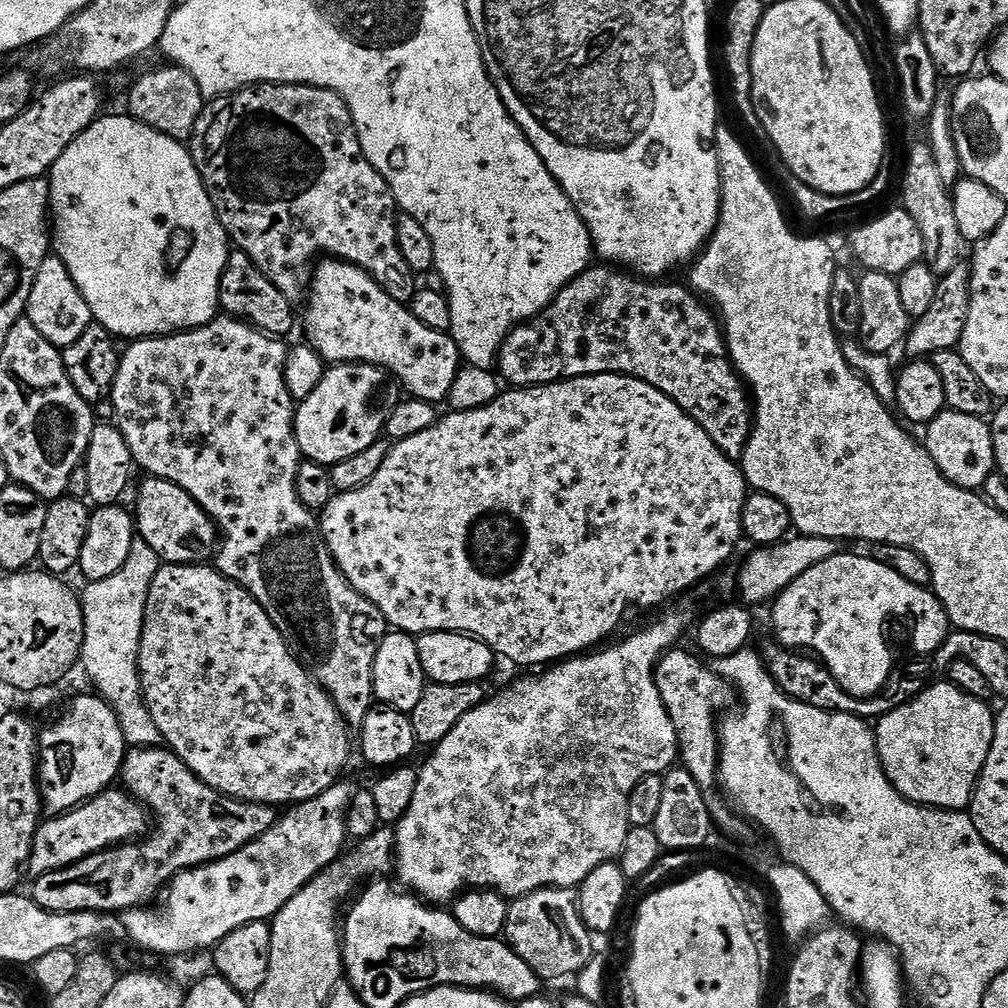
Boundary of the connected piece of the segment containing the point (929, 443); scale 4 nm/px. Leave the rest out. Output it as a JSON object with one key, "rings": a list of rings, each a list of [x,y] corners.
{"rings":[[[945,410],[932,419],[926,432],[926,447],[930,458],[934,458],[938,470],[942,470],[942,474],[951,484],[956,484],[959,488],[980,490],[991,478],[992,472],[994,476],[997,471],[992,426],[987,419]]]}

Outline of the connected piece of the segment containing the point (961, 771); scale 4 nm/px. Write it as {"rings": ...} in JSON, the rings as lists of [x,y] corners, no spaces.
{"rings":[[[951,682],[943,683],[929,683],[913,700],[879,717],[874,728],[876,752],[890,782],[907,800],[926,804],[929,808],[964,810],[969,807],[968,803],[973,803],[976,785],[996,740],[996,712],[988,709],[987,699],[979,700]]]}

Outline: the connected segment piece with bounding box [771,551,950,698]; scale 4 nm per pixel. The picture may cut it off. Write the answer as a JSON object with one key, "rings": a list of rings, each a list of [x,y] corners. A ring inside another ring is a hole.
{"rings":[[[855,551],[843,552],[806,570],[806,574],[802,574],[776,597],[771,605],[772,624],[776,627],[775,639],[783,647],[815,654],[827,664],[846,692],[867,698],[877,695],[883,689],[894,667],[892,652],[888,649],[888,640],[883,632],[884,623],[891,616],[912,616],[912,644],[925,654],[931,654],[938,646],[942,646],[950,631],[950,621],[935,591],[906,582],[902,574],[894,574],[894,570],[890,570],[890,566],[882,566],[882,562],[866,558]]]}

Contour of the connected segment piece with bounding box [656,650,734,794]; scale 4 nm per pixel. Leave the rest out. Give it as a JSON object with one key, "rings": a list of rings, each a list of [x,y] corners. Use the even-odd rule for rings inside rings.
{"rings":[[[669,650],[656,663],[656,685],[662,694],[662,702],[674,722],[676,737],[680,740],[679,763],[690,774],[705,794],[718,784],[718,765],[720,763],[720,733],[716,708],[724,708],[733,703],[734,689],[719,672],[711,667],[704,668],[705,661],[699,655]]]}

